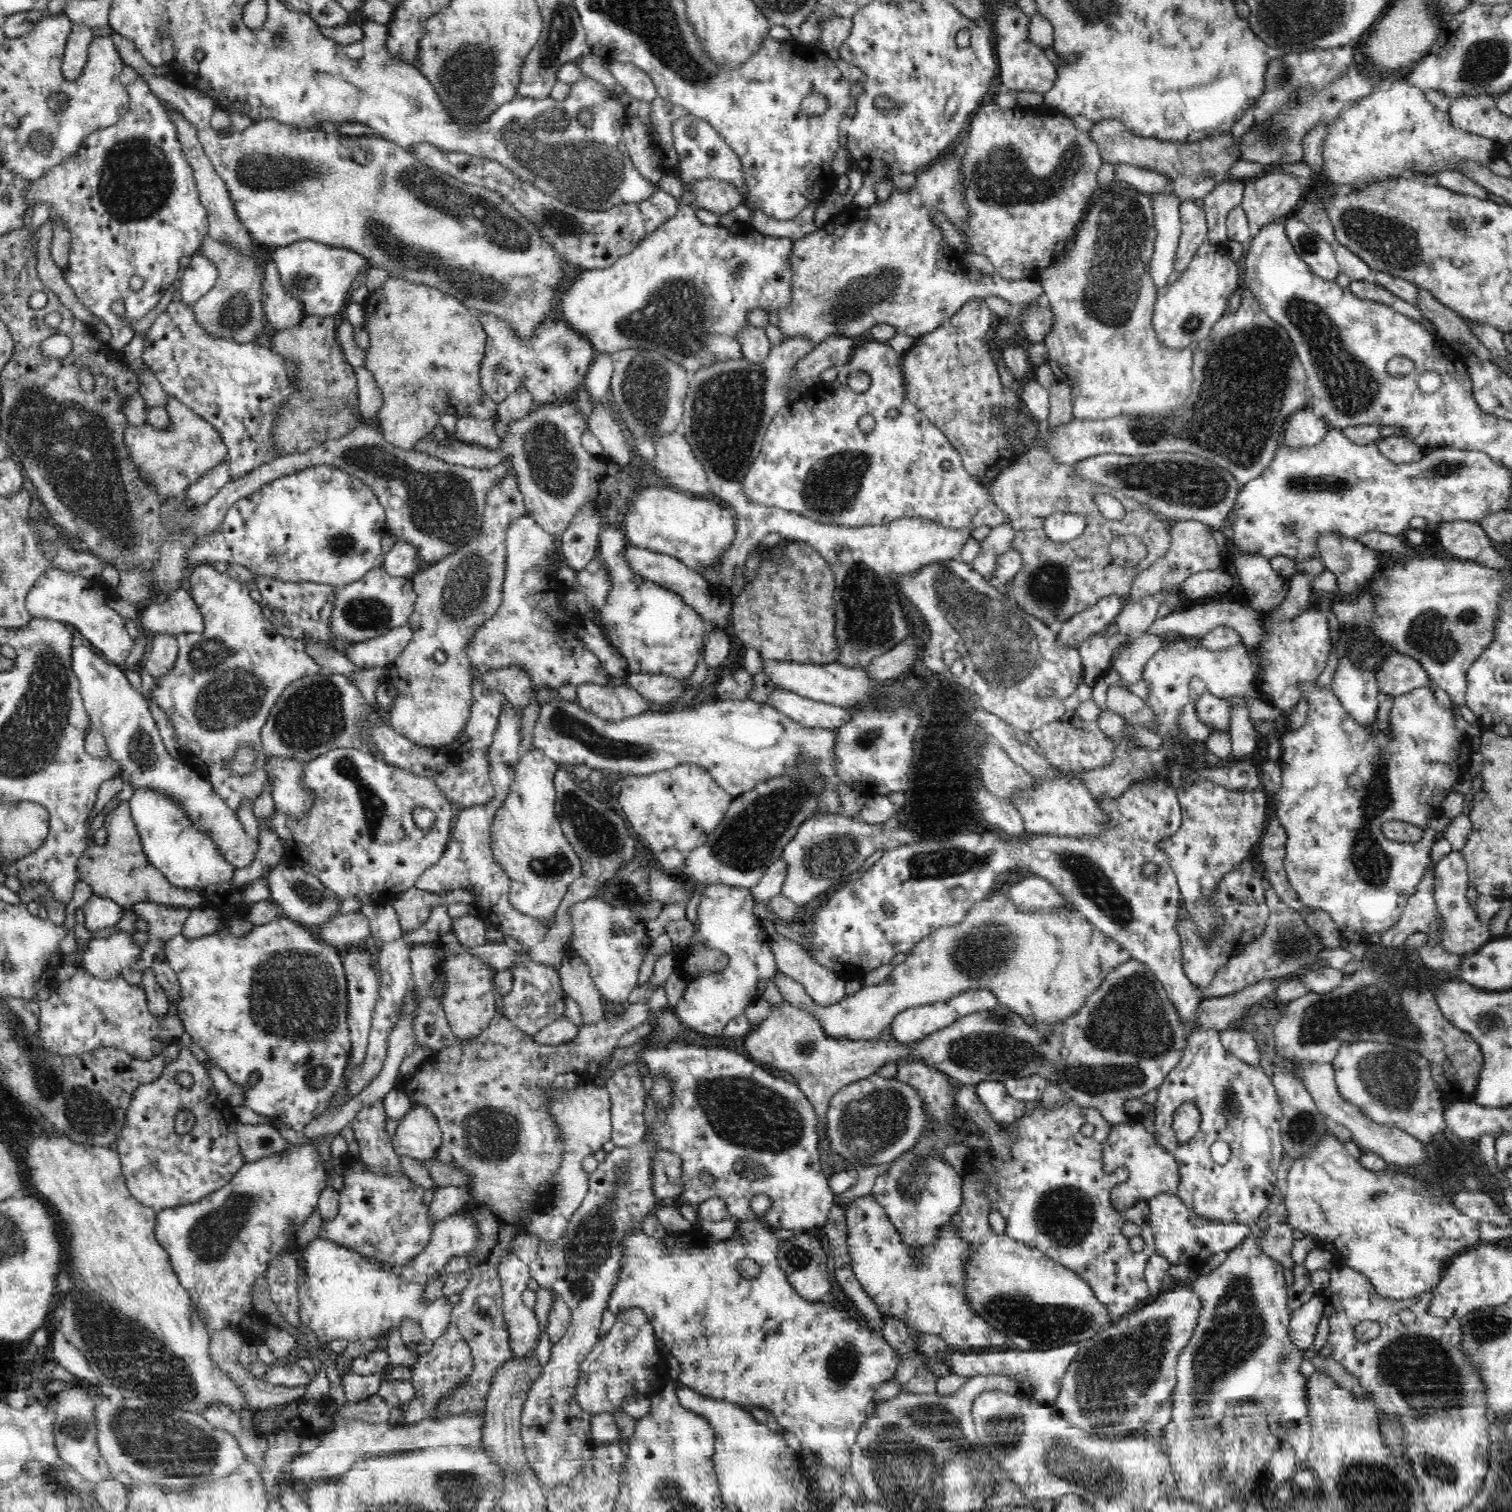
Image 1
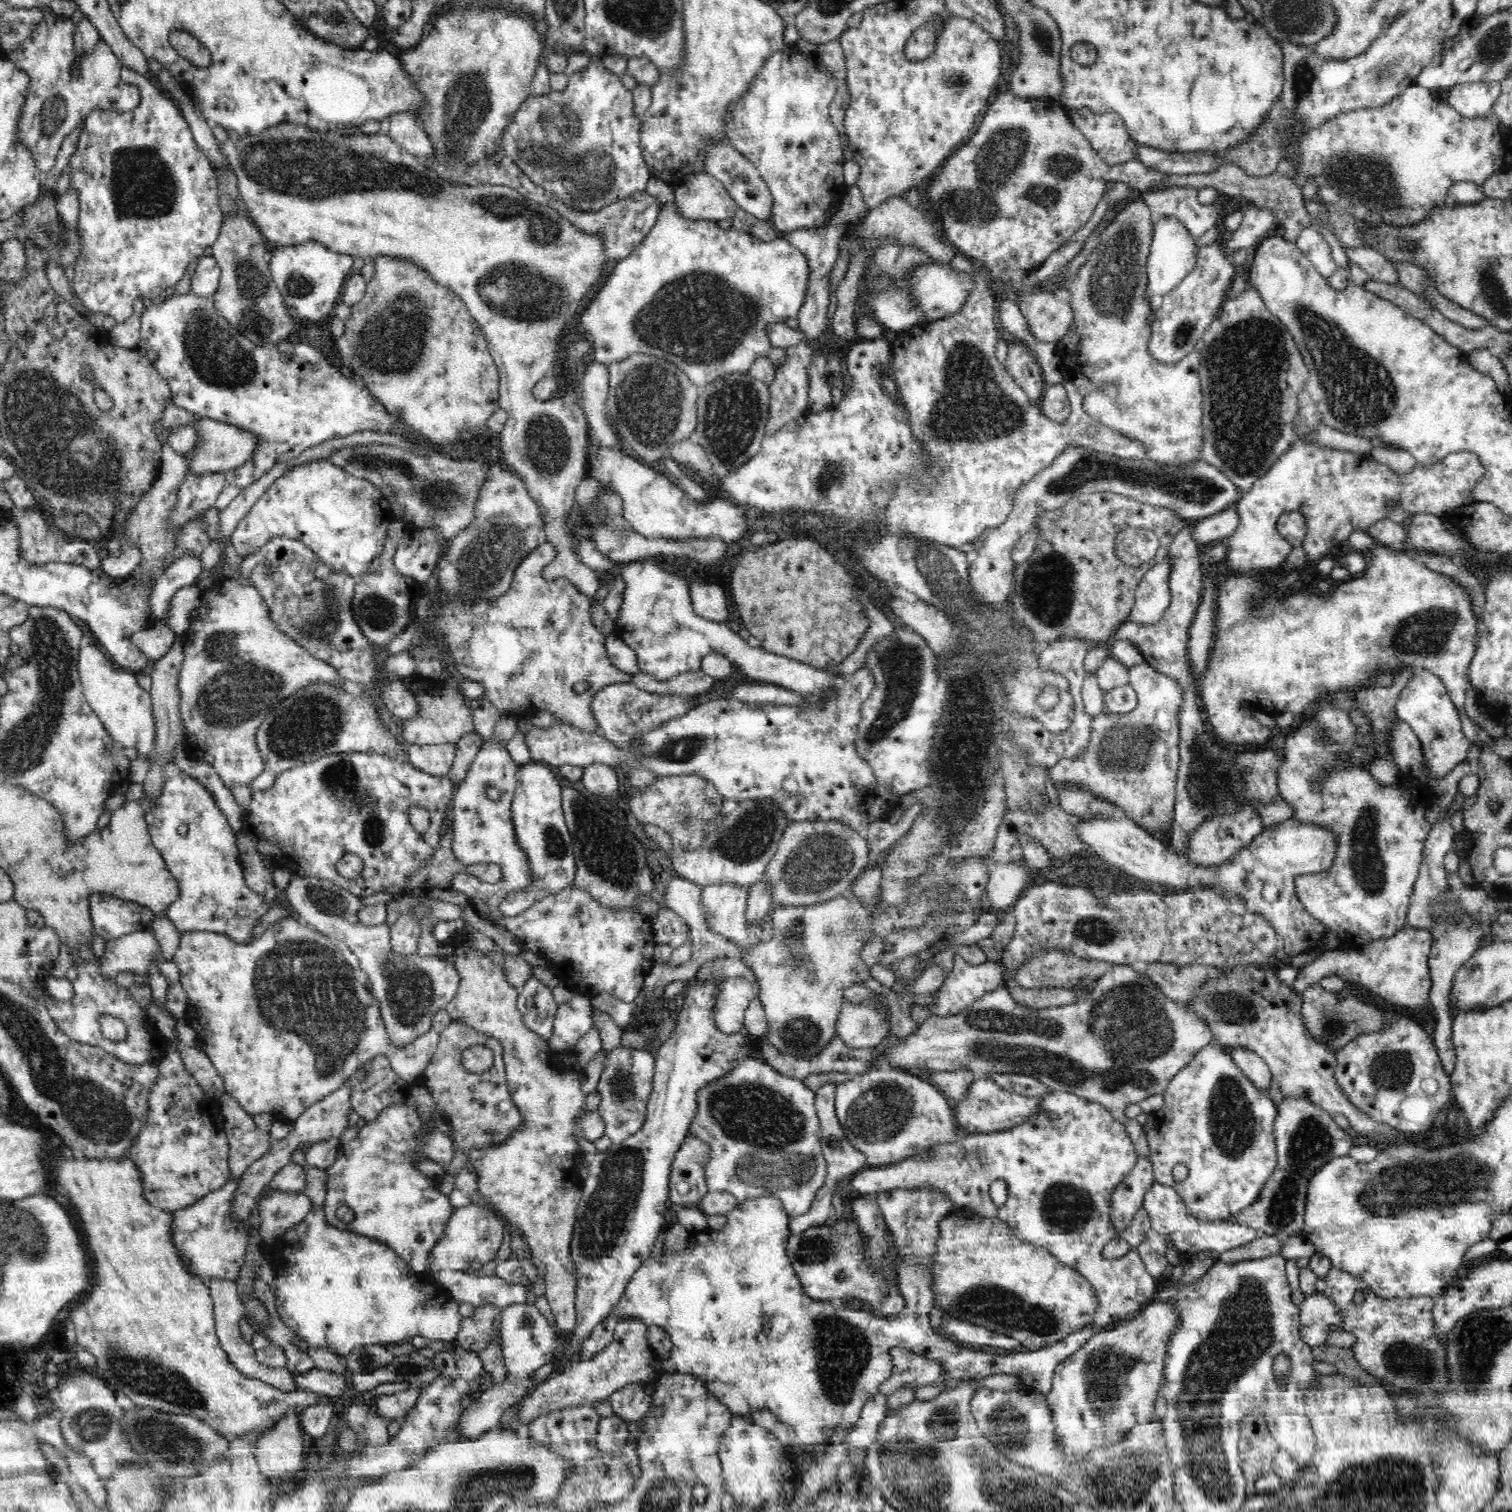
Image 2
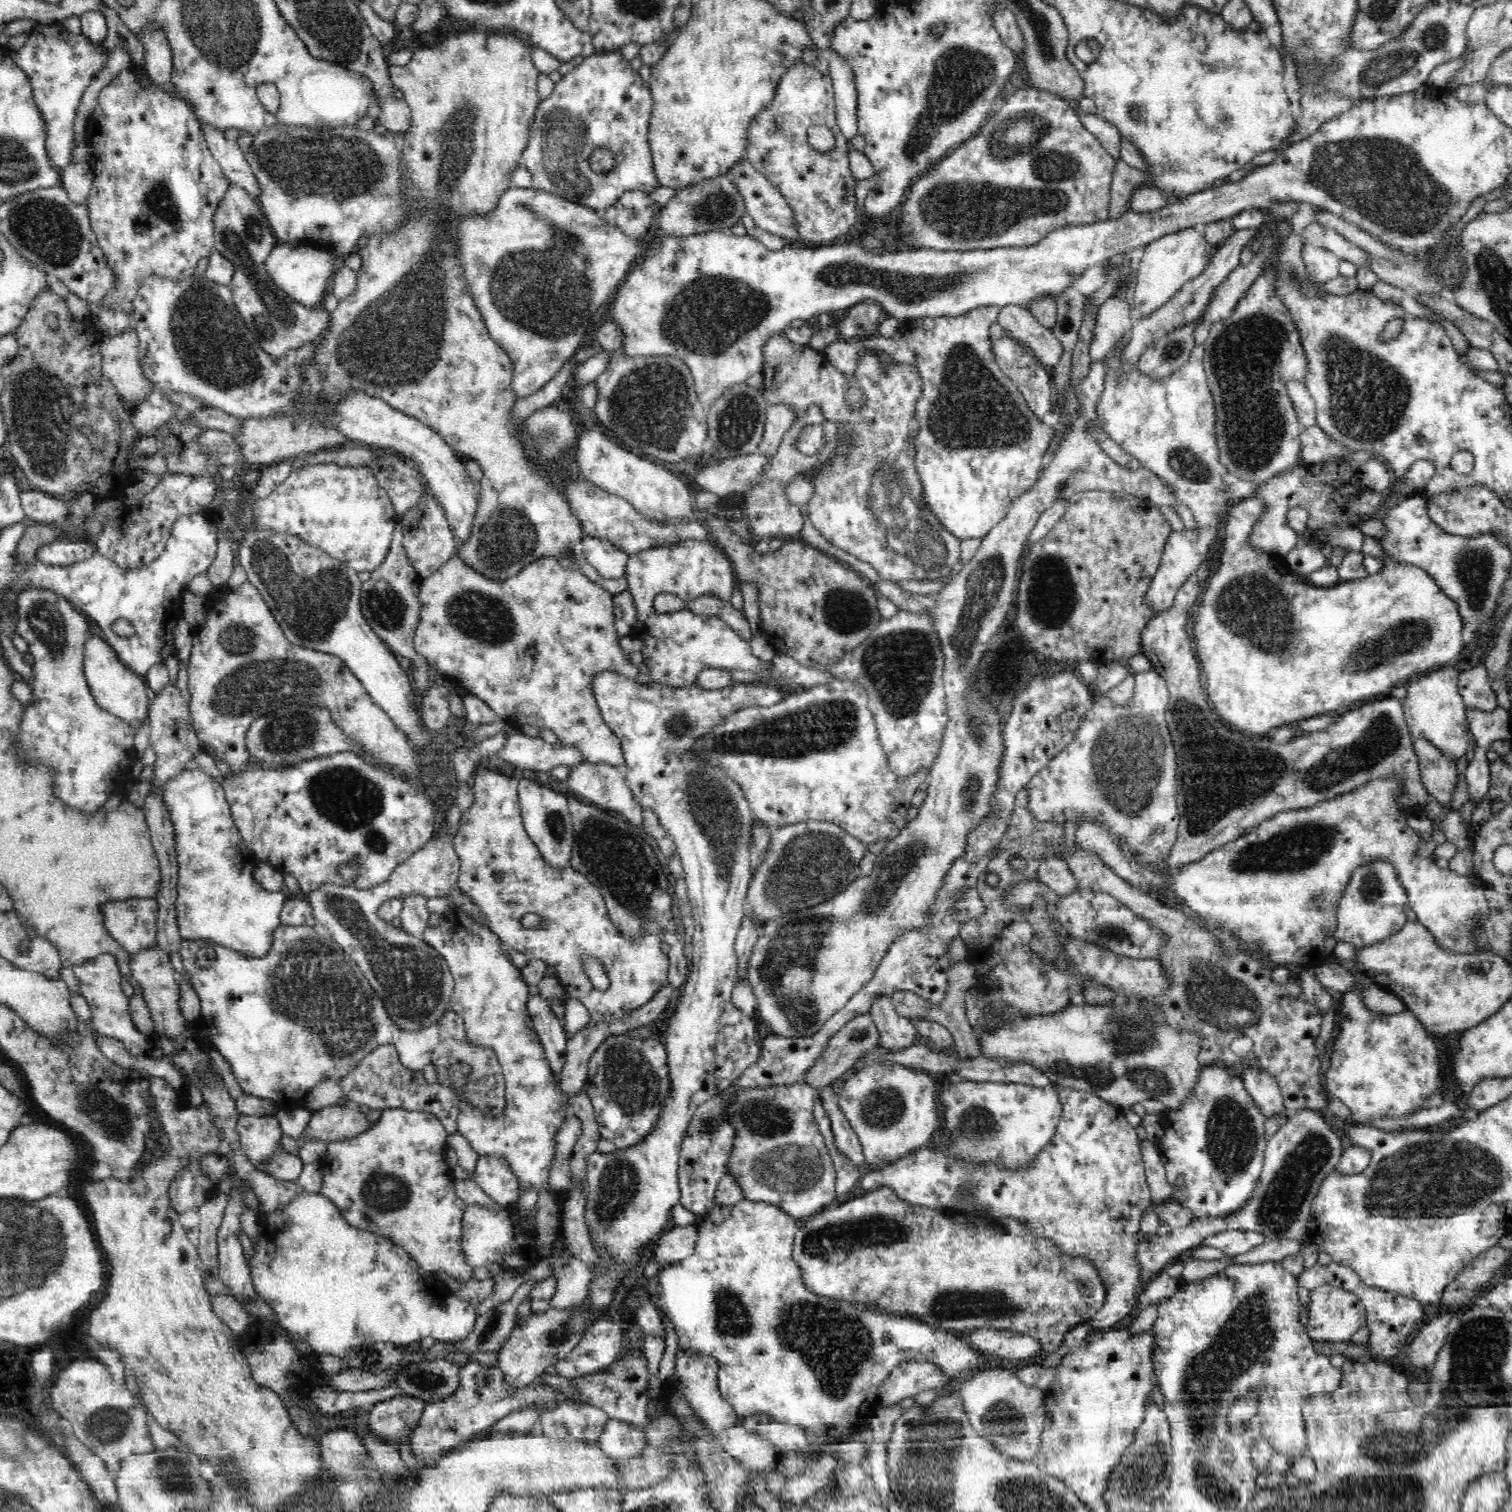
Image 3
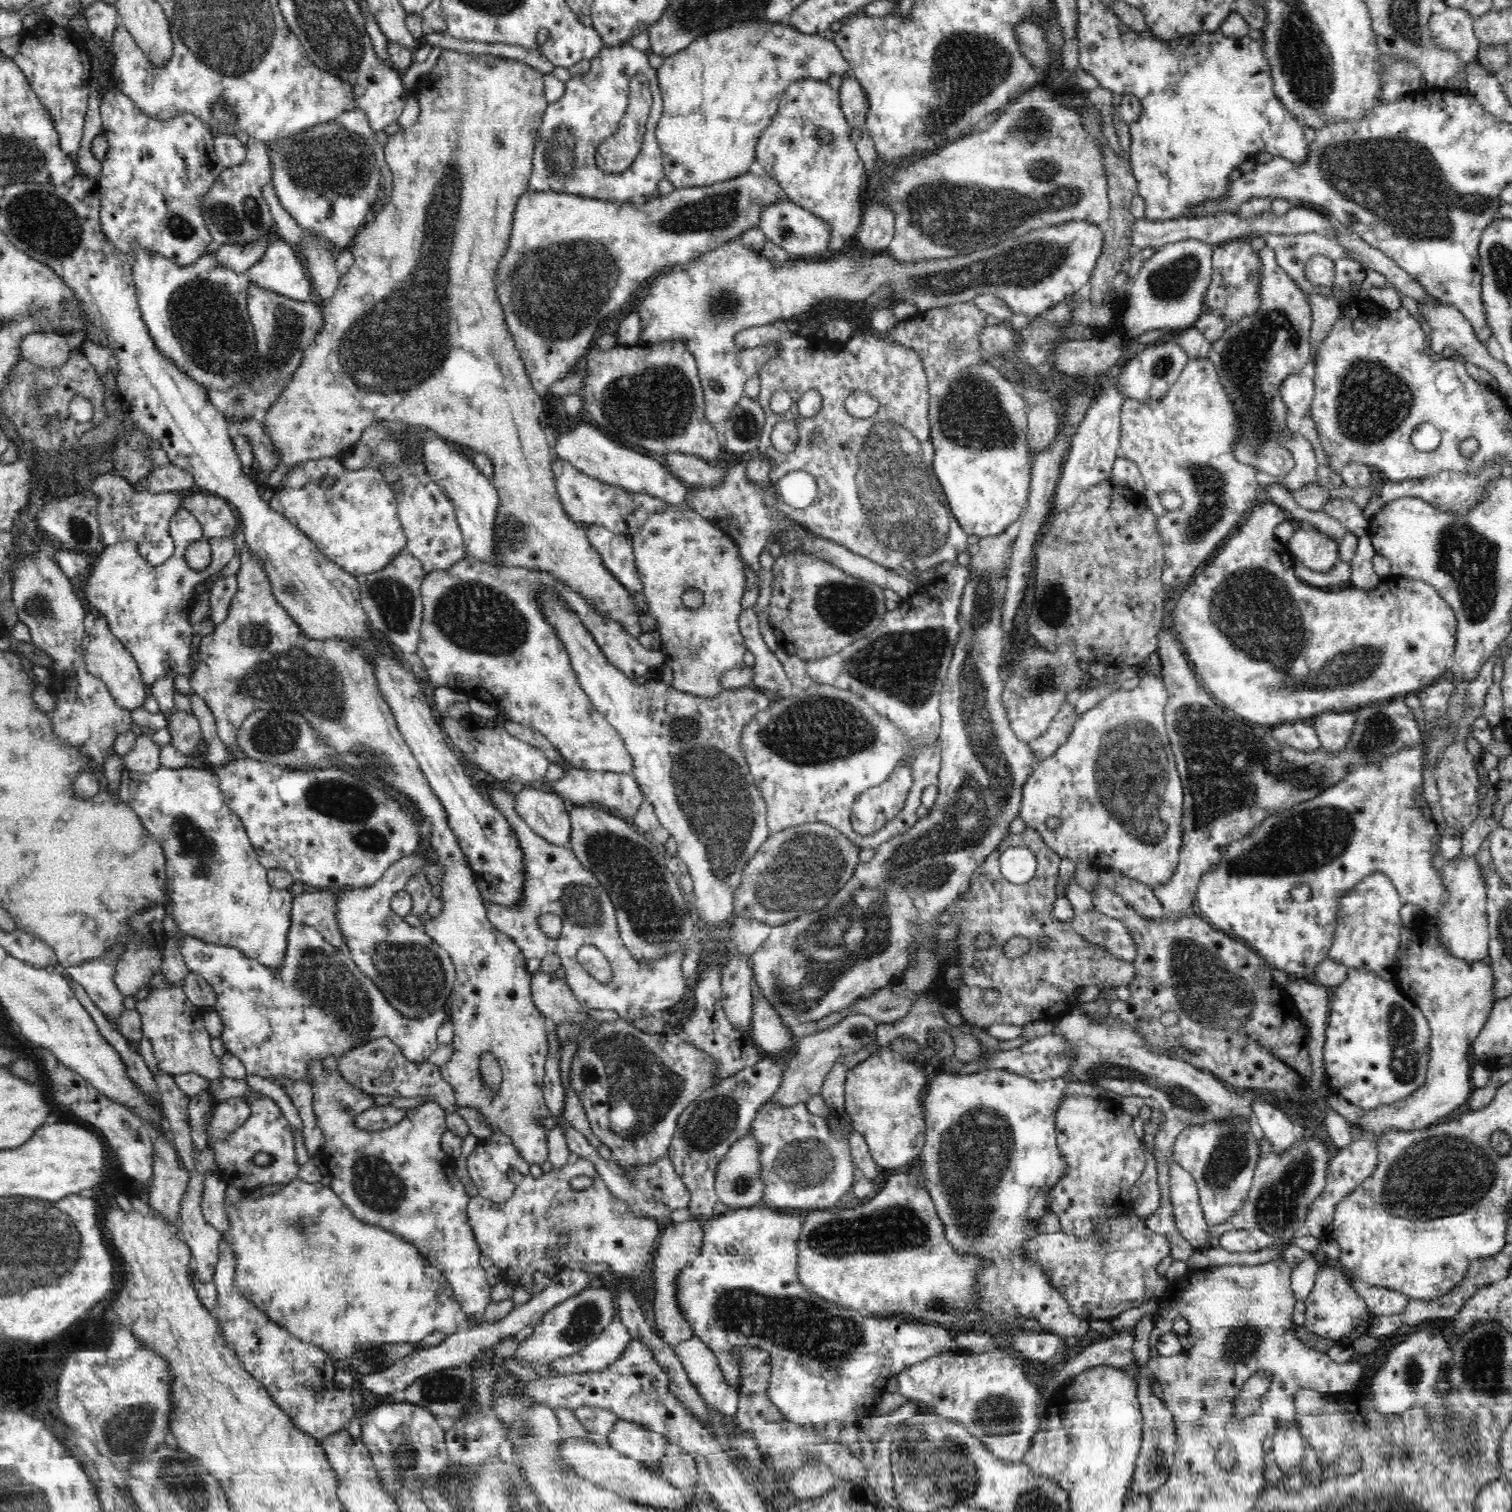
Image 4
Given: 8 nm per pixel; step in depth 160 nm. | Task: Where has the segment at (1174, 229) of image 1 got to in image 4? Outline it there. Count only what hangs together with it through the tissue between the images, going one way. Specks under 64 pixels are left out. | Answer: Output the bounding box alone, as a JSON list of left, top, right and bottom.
[1119,239,1215,338]

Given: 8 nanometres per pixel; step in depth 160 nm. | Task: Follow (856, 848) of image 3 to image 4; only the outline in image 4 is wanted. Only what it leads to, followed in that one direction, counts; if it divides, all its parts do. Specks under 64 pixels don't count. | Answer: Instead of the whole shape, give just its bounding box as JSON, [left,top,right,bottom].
[734,822,861,926]

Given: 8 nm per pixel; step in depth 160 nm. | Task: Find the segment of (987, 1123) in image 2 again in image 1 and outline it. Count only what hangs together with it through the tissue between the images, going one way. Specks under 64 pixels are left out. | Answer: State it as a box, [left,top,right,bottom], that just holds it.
[976,1081,1026,1125]

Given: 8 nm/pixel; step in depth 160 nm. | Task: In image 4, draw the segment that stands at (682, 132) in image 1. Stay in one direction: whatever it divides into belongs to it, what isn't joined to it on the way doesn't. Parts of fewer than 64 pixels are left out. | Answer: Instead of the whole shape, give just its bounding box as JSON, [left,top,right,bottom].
[759,200,833,260]

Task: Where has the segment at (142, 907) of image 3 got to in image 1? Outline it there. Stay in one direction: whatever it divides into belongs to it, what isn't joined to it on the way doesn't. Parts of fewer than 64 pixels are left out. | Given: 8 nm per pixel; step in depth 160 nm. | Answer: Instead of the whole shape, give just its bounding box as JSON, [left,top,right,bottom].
[82,894,124,934]

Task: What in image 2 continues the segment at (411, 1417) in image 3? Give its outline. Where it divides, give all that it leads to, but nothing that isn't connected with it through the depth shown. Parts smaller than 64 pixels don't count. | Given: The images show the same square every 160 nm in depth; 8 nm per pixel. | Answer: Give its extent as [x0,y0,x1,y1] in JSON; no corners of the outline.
[376,1388,419,1423]

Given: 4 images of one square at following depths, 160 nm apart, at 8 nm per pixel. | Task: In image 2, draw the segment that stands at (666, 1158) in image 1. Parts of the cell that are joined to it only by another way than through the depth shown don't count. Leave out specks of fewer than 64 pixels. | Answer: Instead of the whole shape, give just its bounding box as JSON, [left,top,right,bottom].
[669,1136,710,1206]

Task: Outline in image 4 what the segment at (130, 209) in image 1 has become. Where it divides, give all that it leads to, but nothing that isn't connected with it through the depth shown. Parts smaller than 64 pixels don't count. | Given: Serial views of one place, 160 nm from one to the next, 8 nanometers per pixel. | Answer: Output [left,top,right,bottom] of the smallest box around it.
[98,88,225,267]

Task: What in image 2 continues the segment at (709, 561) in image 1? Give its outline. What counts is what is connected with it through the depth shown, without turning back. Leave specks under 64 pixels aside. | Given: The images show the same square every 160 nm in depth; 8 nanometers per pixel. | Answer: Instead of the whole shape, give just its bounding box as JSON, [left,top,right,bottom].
[588,448,755,545]

